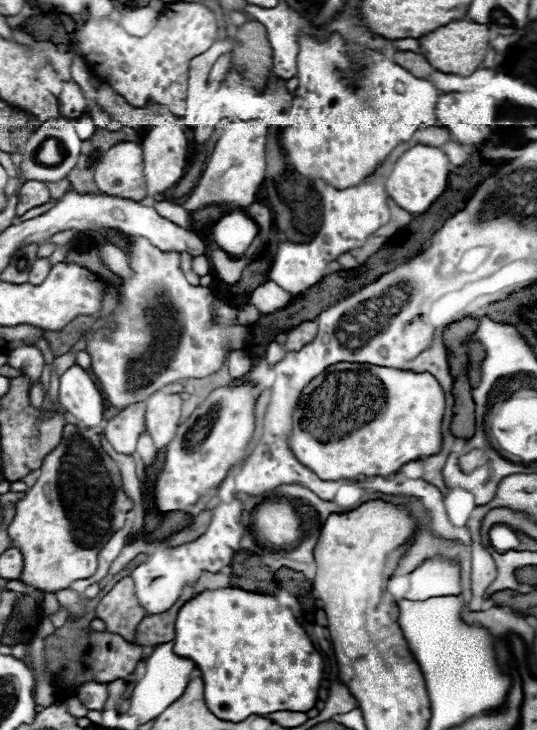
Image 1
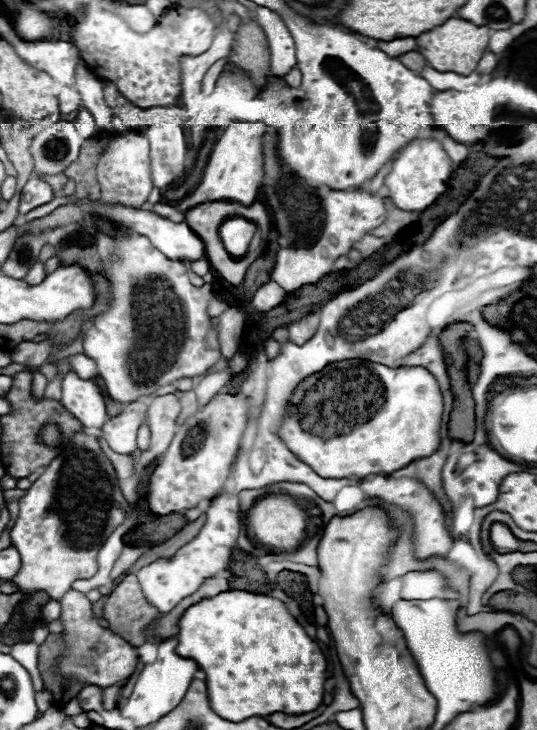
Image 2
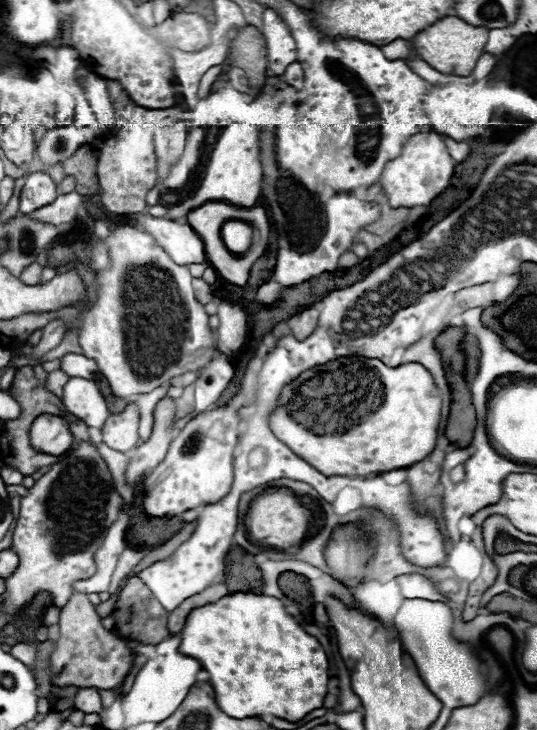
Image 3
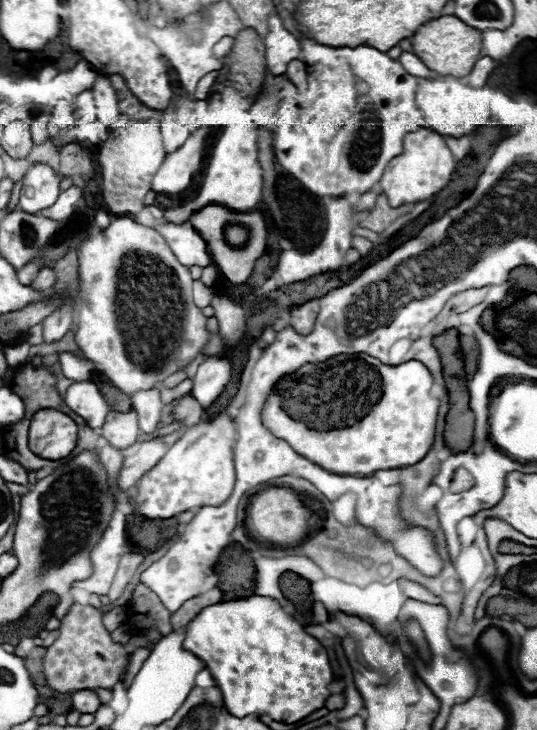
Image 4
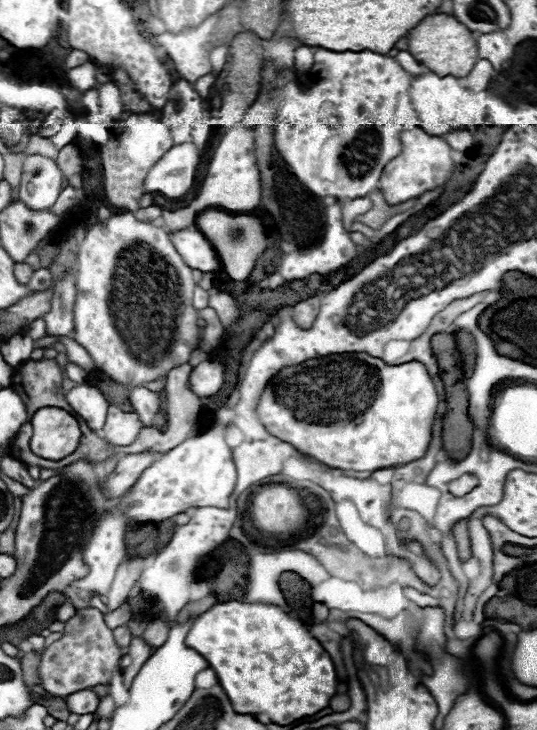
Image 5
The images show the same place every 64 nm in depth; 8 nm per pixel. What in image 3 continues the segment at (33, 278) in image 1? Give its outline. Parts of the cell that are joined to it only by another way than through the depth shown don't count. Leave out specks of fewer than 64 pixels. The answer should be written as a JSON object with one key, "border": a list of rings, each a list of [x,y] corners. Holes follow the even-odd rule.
{"border":[[[34,262],[34,264],[30,264],[30,268],[24,268],[24,270],[22,270],[20,280],[22,280],[24,284],[34,286],[34,284],[38,284],[38,282],[40,282],[40,274],[42,274],[42,266]]]}

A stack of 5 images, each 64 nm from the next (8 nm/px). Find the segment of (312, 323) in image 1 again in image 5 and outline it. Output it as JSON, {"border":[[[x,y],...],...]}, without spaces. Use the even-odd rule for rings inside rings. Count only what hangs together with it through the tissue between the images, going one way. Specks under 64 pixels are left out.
{"border":[[[312,296],[312,298],[306,298],[306,300],[298,302],[294,306],[296,324],[302,326],[302,328],[310,328],[314,318],[318,316],[318,310],[320,310],[320,298],[318,296]]]}

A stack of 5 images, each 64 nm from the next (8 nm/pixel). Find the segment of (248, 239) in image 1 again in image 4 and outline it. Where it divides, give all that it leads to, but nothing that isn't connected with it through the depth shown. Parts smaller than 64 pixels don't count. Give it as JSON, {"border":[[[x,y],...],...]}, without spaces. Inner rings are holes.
{"border":[[[228,226],[228,228],[226,228],[226,238],[228,238],[228,242],[230,242],[232,246],[240,246],[240,244],[246,242],[248,232],[246,232],[246,228],[242,228],[242,226]]]}

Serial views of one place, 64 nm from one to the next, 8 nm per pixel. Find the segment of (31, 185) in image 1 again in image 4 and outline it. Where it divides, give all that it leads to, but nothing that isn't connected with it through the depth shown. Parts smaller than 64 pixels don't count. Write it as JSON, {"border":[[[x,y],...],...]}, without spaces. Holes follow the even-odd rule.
{"border":[[[32,164],[22,178],[22,192],[20,192],[20,208],[34,214],[48,206],[52,206],[60,194],[60,180],[48,164]]]}

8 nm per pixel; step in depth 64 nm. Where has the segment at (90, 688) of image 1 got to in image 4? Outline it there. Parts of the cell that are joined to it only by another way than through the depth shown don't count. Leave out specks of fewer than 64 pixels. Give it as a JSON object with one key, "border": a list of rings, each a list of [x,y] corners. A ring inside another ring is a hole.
{"border":[[[78,690],[72,694],[72,710],[80,714],[94,714],[100,708],[100,700],[94,690]]]}

